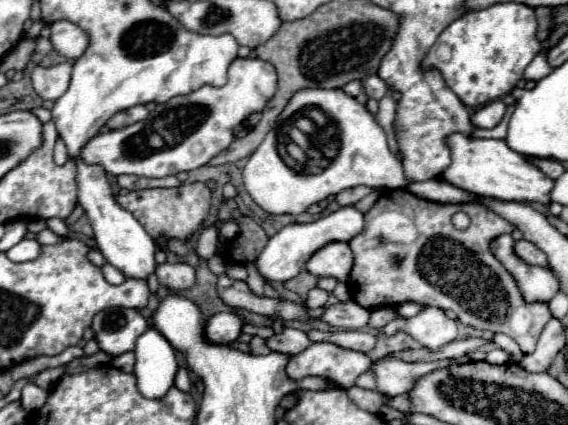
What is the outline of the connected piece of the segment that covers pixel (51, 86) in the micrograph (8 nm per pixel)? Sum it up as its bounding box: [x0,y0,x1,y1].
[31,62,73,100]

